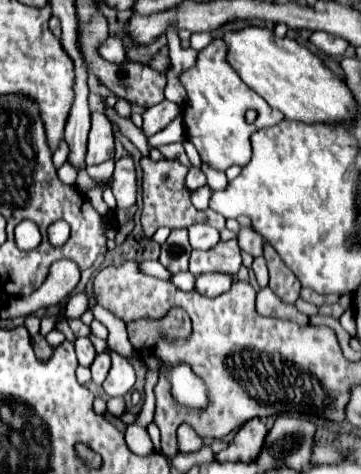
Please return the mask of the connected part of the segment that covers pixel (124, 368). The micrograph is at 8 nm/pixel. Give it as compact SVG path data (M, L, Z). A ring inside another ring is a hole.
M110 352L110 356L112 356L112 368L102 388L108 396L124 396L134 386L134 368L124 356L116 352Z

